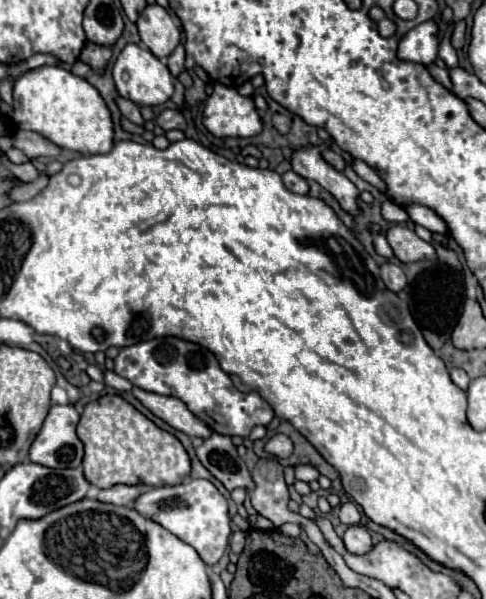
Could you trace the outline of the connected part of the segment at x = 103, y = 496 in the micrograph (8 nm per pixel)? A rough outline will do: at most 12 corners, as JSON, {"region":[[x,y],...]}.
{"region":[[113,485],[101,489],[99,503],[129,507],[141,487]]}

